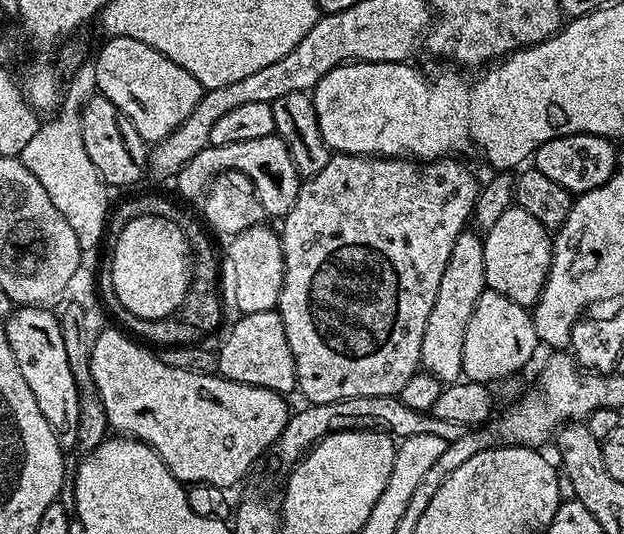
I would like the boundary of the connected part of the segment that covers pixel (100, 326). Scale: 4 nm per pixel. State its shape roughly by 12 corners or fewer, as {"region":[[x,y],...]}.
{"region":[[83,254],[68,279],[64,347],[81,405],[75,450],[109,430],[92,379],[91,351],[106,327],[95,295],[98,263]]}

